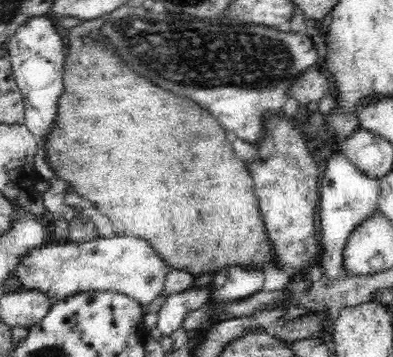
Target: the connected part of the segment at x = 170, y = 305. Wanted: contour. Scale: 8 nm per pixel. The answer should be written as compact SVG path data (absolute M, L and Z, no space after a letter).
M212 284L170 295L158 312L157 328L164 336L170 336L174 331L182 328L182 323L191 312L203 307L212 297Z

